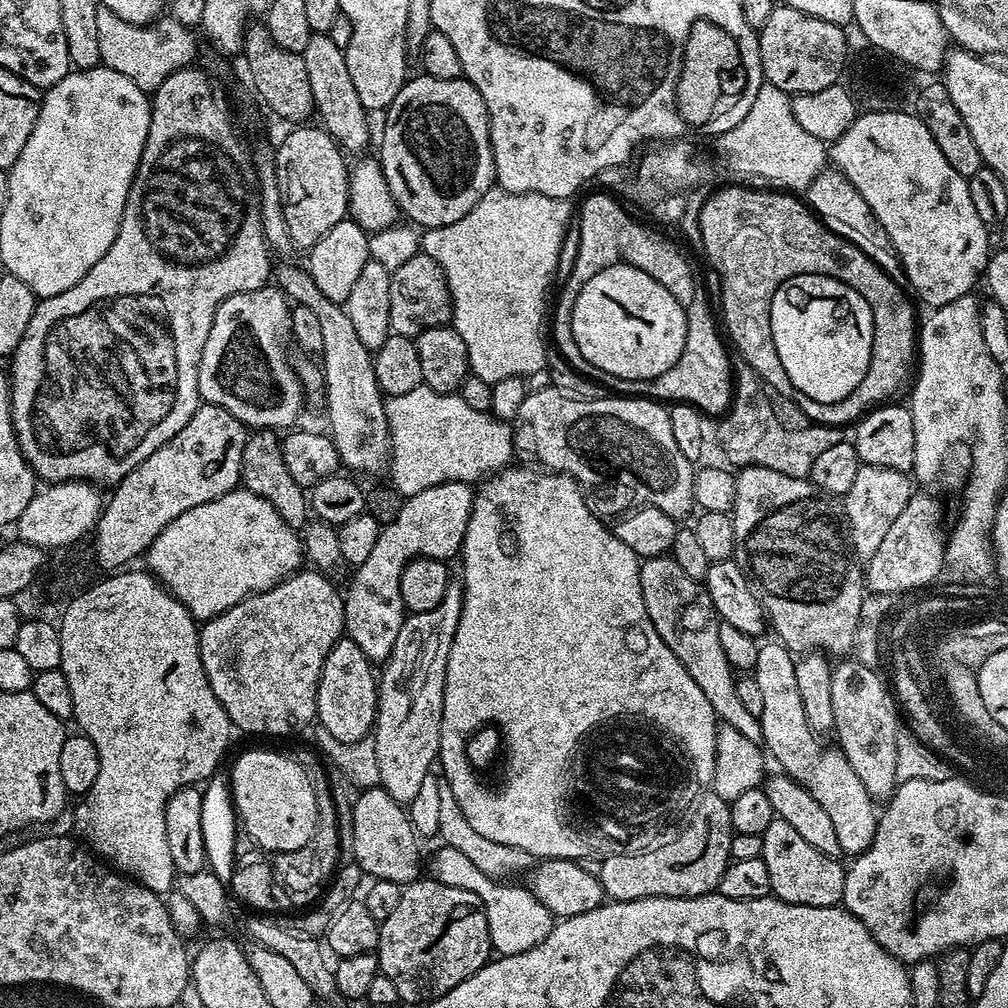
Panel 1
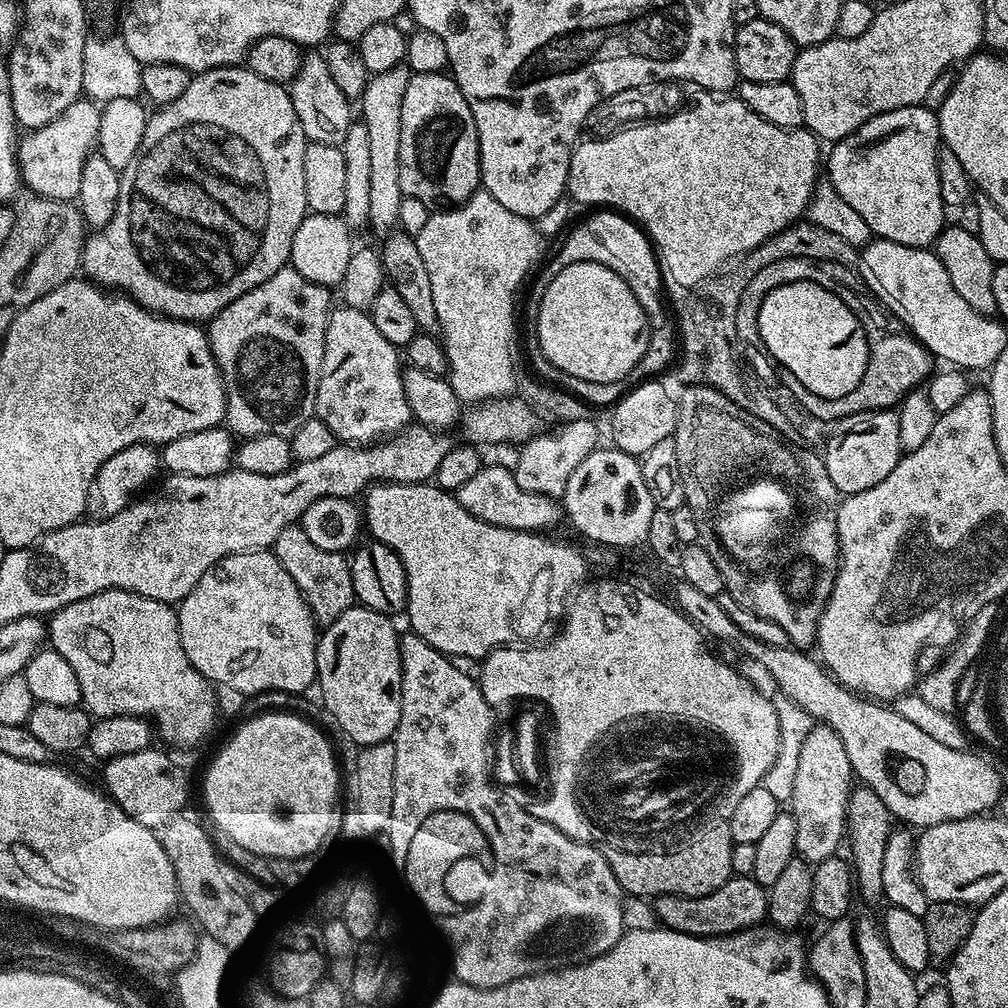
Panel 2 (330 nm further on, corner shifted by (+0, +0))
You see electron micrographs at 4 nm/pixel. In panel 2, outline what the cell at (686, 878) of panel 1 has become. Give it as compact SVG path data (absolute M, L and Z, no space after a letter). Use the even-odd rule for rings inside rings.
M724 822L713 823L709 828L712 828L709 832L702 833L693 844L688 844L685 848L678 849L677 852L672 852L673 850L631 852L630 850L607 849L608 865L610 870L614 870L614 878L618 878L620 889L629 896L645 898L658 896L705 896L714 890L718 890L718 886L722 886L733 877L732 867L730 866L730 854L732 853L733 845L732 835L727 823Z

